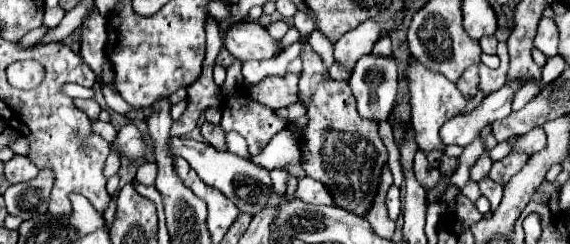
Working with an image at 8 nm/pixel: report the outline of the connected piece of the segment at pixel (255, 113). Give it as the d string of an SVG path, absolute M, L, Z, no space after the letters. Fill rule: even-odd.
M239 88L225 100L221 128L225 132L239 132L247 140L249 152L259 154L267 142L285 128L285 122L279 120L271 108L249 100L247 92Z

